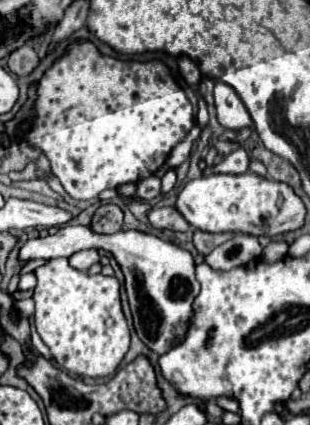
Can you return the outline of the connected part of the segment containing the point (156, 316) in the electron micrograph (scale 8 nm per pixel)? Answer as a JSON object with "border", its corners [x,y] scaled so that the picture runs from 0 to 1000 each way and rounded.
{"border":[[[213,527],[174,555],[110,560],[90,565],[65,584],[71,612],[116,612],[116,607],[219,607],[239,593],[303,584],[335,588],[368,602],[394,645],[400,645],[400,678],[413,692],[432,772],[445,795],[503,833],[535,833],[548,814],[568,814],[594,800],[613,758],[626,753],[626,701],[639,696],[639,659],[632,659],[632,621],[606,588],[581,584],[574,574],[535,569],[497,551],[465,551],[445,541],[387,541],[374,551],[335,555],[284,541],[284,532],[232,532]]]}

